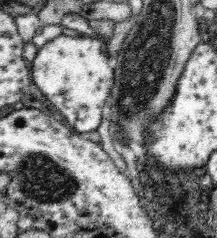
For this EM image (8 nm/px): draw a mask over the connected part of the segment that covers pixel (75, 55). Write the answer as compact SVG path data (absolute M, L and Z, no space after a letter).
M61 34L59 37L49 41L49 43L43 44L32 61L33 86L40 89L45 99L56 107L58 113L61 113L67 119L77 133L86 136L90 131L96 130L104 119L103 110L108 105L115 81L114 60L106 52L106 44L109 38L103 38L105 41L86 35L72 37Z

